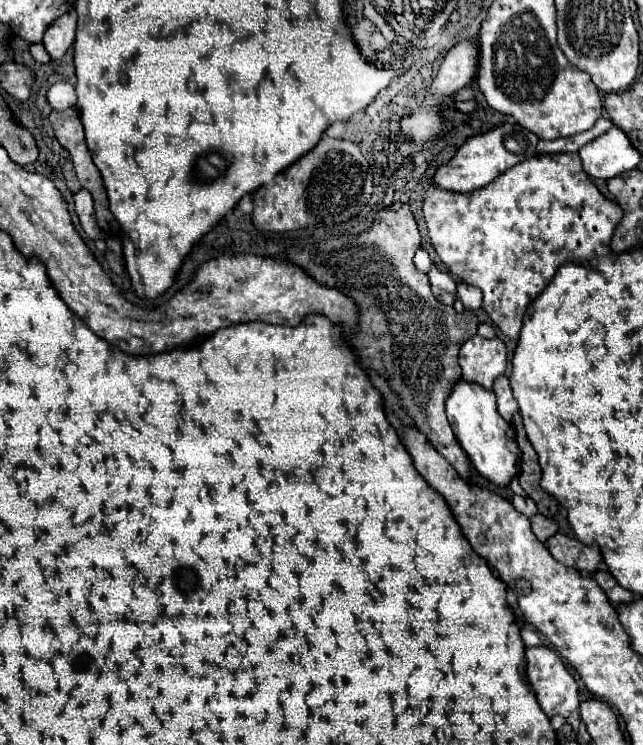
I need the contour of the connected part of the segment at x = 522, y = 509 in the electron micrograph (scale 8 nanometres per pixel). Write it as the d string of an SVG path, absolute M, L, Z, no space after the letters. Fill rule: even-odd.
M514 494L514 496L512 496L512 504L514 504L514 508L516 508L520 514L524 514L524 516L528 516L528 518L532 518L534 514L538 514L538 508L536 508L536 504L534 504L530 498L522 498L522 496Z

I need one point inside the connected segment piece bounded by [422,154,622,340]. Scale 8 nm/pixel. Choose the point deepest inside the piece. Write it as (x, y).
(508, 239)

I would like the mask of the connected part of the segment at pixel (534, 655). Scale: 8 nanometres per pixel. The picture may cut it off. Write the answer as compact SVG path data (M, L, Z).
M536 646L536 648L526 648L526 658L528 658L528 680L536 692L536 698L542 706L542 710L548 716L564 716L568 718L576 708L578 708L578 684L574 680L574 676L566 670L566 666L562 664L560 656L546 648L546 646Z

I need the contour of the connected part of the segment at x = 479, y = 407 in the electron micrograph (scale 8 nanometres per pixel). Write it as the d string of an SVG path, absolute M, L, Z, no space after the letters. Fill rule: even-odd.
M460 380L454 386L452 396L446 400L446 414L460 446L470 456L478 474L498 488L508 488L520 472L520 448L516 444L516 436L510 434L508 422L496 410L494 392L482 390L482 386L470 386L468 382Z

